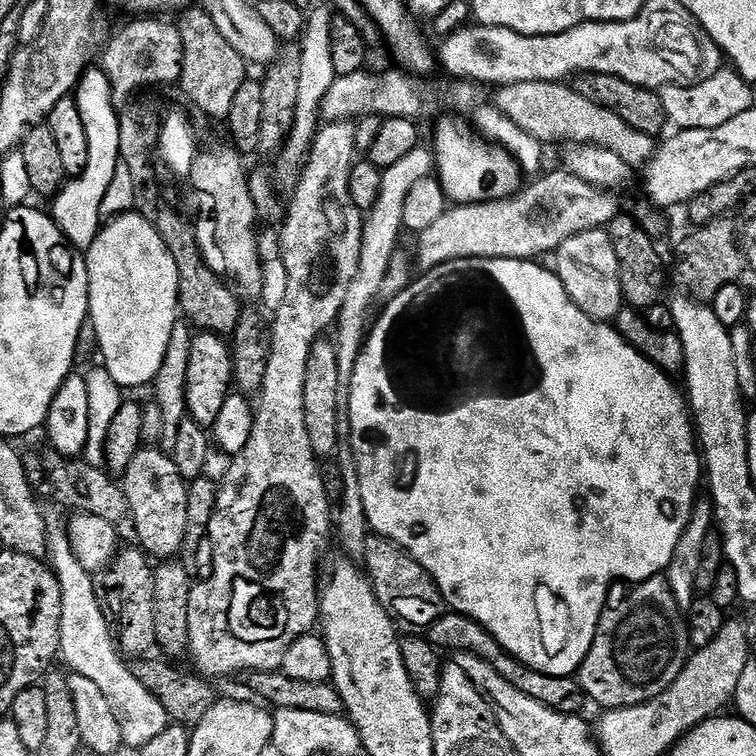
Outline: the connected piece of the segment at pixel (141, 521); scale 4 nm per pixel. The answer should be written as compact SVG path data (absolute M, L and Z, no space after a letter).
M141 447L130 462L130 470L122 478L128 499L130 524L136 527L139 547L149 557L172 558L180 551L186 538L186 498L189 481L178 475L178 466L159 447Z

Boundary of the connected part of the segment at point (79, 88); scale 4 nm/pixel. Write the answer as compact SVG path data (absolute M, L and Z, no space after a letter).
M99 66L89 67L80 77L74 89L74 99L82 114L82 123L86 125L86 138L90 138L94 145L94 155L84 173L69 179L56 193L50 212L69 245L76 250L87 250L102 227L102 198L106 198L106 190L110 190L110 182L114 182L116 166L121 163L120 118L116 103L112 101L110 82Z

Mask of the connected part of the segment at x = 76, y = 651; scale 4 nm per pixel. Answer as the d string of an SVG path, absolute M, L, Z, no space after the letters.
M79 562L71 563L55 565L54 568L64 603L60 619L62 660L64 656L73 673L90 678L112 704L112 709L120 720L123 743L138 749L144 748L146 742L158 738L158 734L168 728L170 717L163 709L161 700L146 690L142 682L134 676L125 657L117 648L106 618L98 606L93 573L86 571Z

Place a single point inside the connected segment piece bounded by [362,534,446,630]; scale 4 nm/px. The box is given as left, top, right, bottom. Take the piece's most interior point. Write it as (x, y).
(404, 587)

